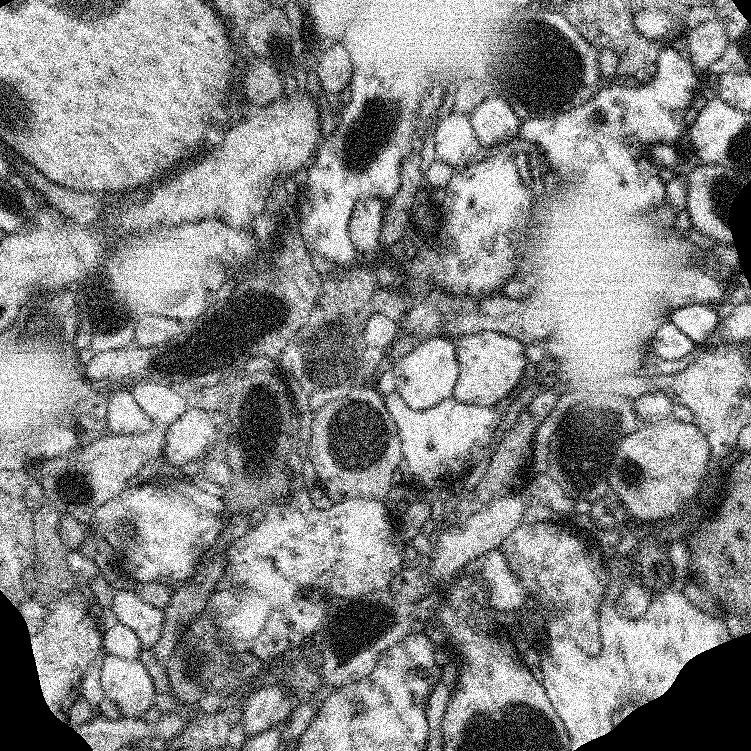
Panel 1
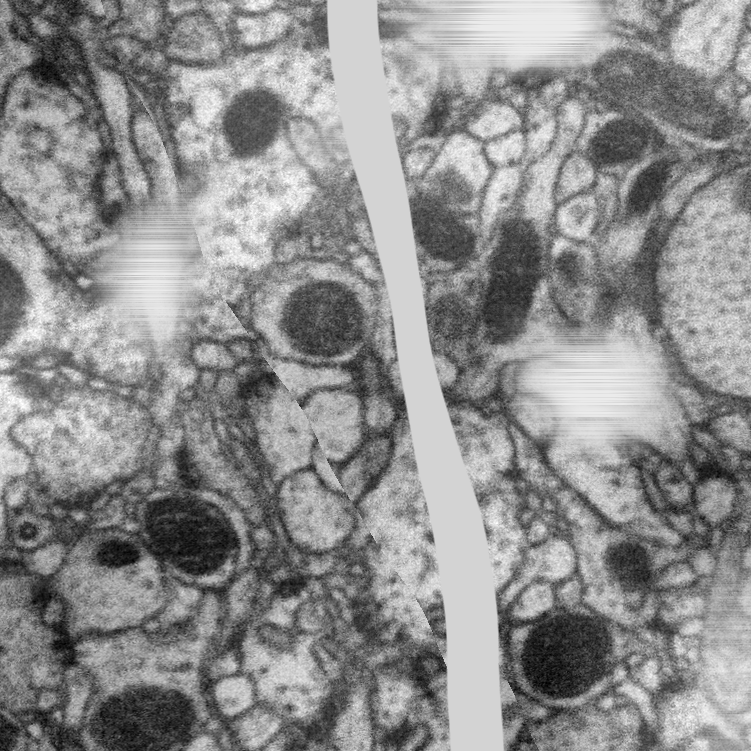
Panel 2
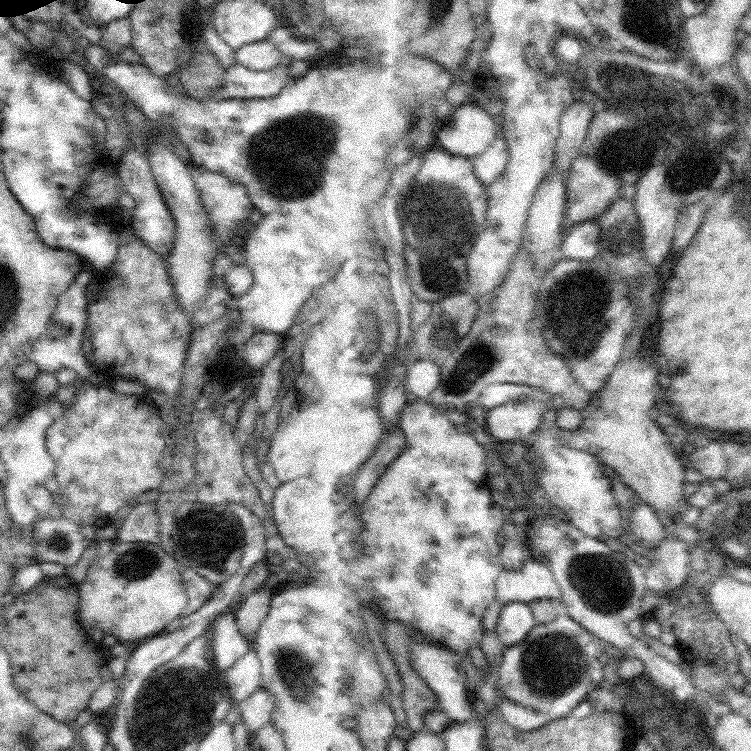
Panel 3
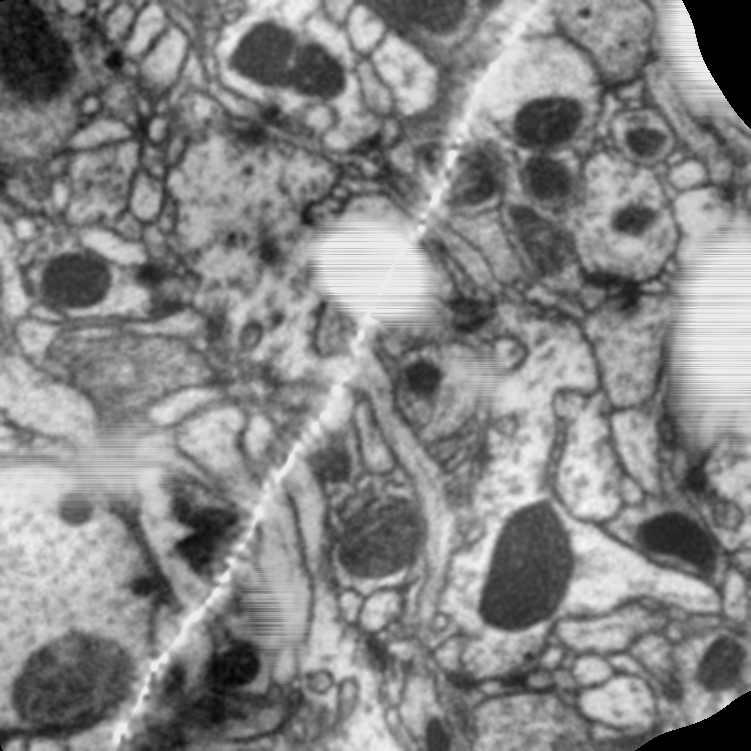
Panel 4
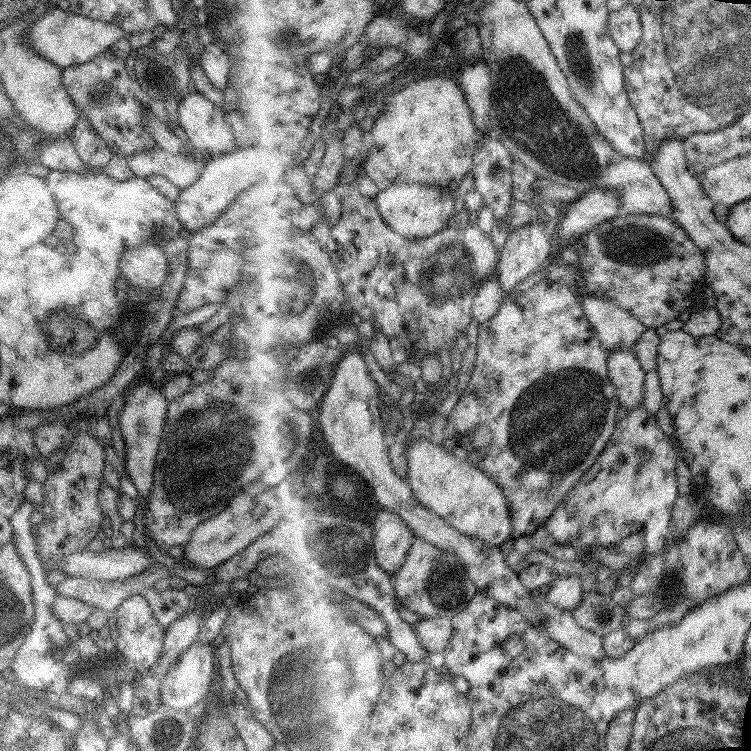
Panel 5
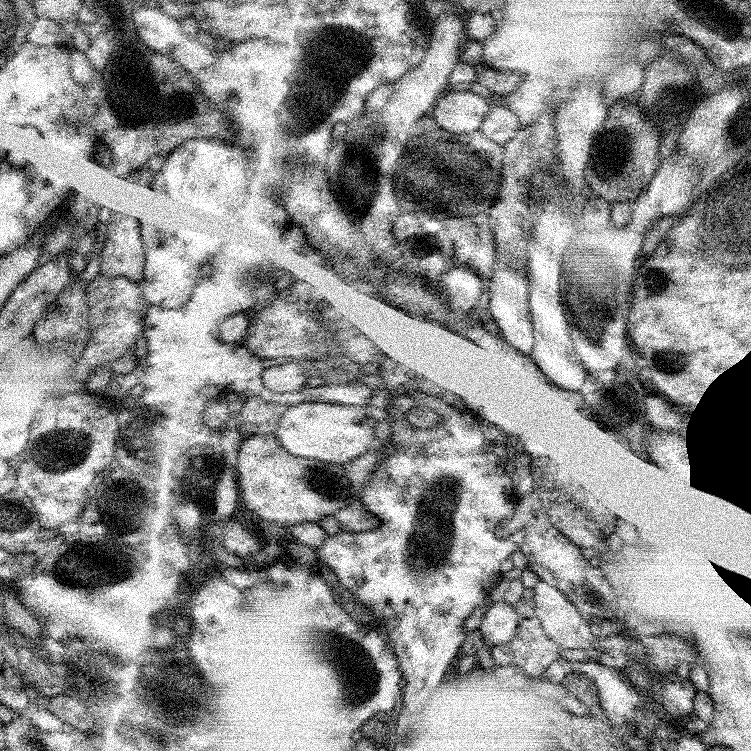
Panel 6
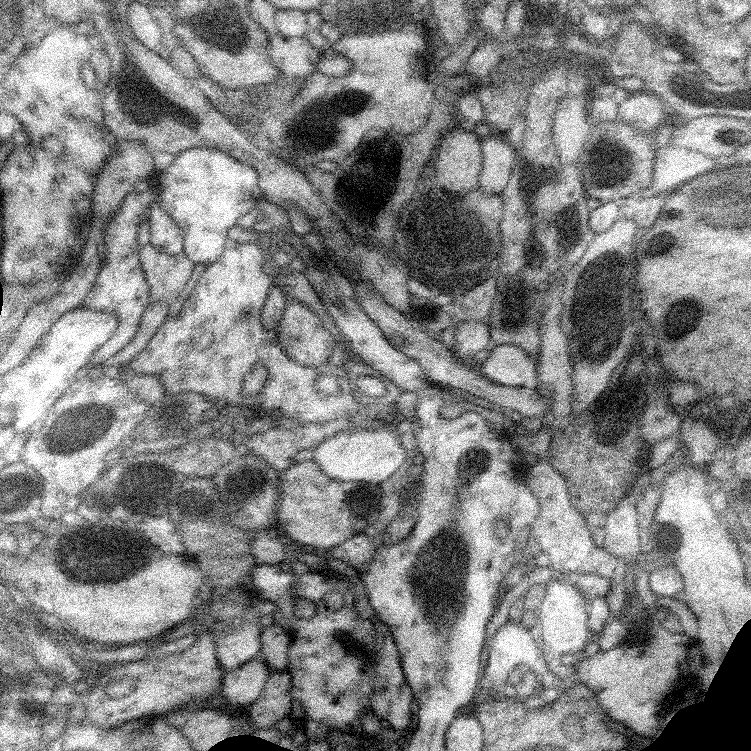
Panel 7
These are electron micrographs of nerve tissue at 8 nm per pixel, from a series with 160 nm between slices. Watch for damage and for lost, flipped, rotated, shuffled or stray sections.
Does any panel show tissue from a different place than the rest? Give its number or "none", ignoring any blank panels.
5

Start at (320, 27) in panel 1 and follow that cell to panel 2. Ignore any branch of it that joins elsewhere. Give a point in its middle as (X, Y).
(714, 500)

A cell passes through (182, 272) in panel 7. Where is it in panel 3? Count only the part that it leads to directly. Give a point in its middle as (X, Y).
(135, 331)

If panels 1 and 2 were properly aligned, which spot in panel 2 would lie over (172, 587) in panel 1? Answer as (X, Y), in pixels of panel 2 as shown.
(285, 72)

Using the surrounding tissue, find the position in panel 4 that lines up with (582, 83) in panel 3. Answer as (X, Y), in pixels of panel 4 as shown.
(297, 690)

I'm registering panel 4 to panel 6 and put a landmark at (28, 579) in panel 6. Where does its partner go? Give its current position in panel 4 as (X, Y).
(608, 84)

